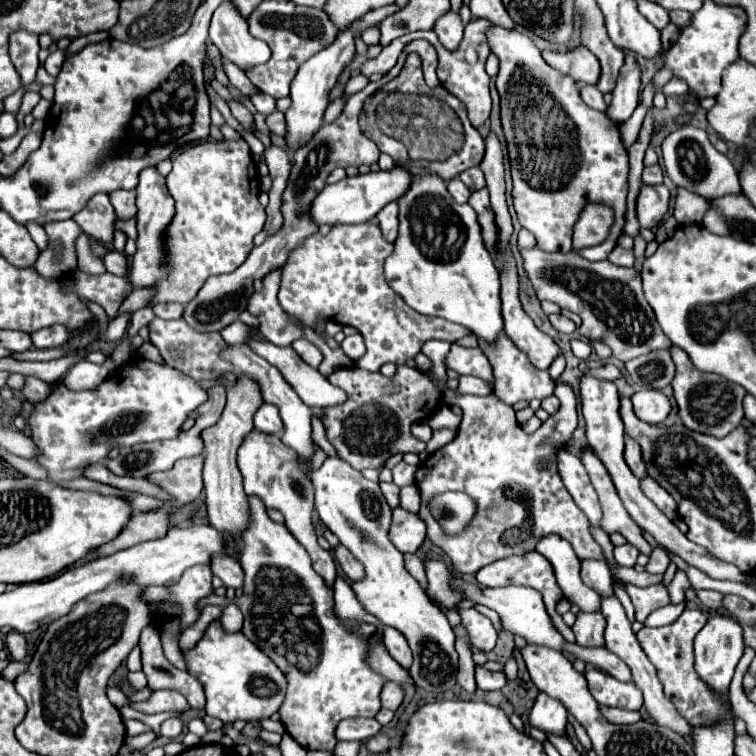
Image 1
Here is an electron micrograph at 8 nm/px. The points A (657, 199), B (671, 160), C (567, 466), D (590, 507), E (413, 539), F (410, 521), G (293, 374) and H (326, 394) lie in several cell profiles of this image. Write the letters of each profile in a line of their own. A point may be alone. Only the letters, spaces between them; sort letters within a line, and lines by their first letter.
A
B
C D
E F
G H

